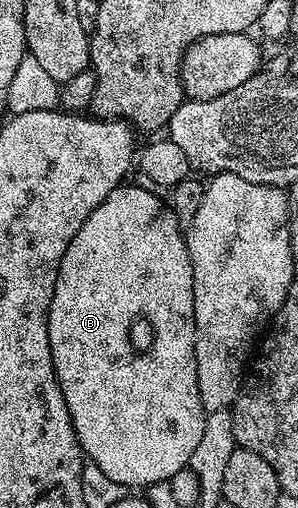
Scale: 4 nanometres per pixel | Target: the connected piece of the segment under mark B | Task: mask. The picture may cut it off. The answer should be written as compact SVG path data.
M126 183L117 188L101 205L89 215L79 226L79 234L71 238L71 246L67 246L67 254L59 262L55 294L49 307L49 341L51 342L51 358L55 366L55 374L59 386L63 390L63 398L67 402L67 410L71 414L71 422L75 434L81 443L81 451L88 463L99 466L107 478L124 484L126 489L144 489L153 483L163 483L187 468L191 454L202 437L206 410L199 398L199 382L195 366L195 294L193 293L193 267L189 257L189 245L183 225L177 221L168 203L161 200L153 192L145 188L136 188Z

